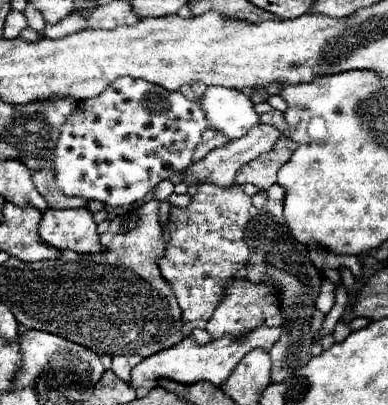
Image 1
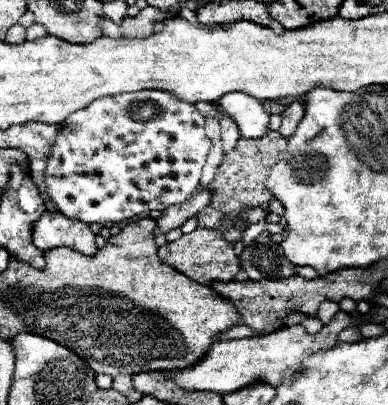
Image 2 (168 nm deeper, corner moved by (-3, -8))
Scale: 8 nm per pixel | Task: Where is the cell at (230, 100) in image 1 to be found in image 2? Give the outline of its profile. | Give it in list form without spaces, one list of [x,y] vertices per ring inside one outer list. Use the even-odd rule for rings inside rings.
[[[231,92],[225,94],[217,104],[223,108],[225,116],[235,120],[243,138],[261,138],[269,132],[269,116],[265,114],[261,100],[243,92]]]

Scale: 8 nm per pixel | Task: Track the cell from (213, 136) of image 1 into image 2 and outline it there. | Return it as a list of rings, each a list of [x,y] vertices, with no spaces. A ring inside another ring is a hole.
[[[223,116],[221,118],[221,142],[223,142],[223,150],[231,152],[235,148],[237,140],[239,140],[239,130],[237,130],[235,122],[231,118]]]

